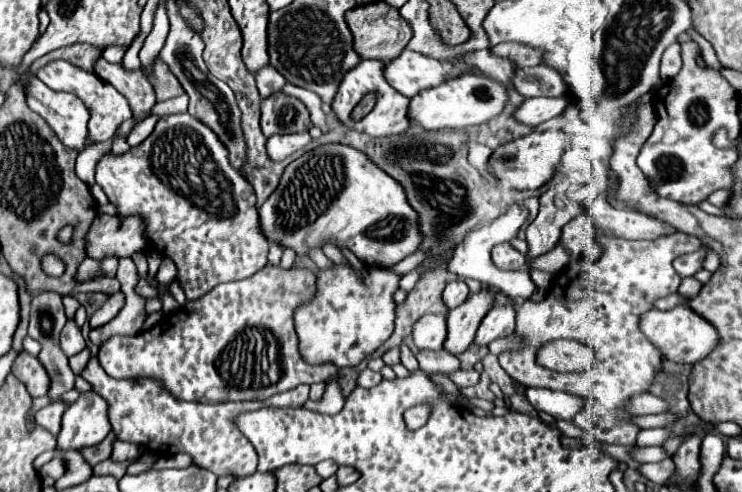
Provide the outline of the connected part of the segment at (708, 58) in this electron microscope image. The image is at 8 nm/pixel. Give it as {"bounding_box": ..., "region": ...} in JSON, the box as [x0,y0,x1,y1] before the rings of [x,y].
{"bounding_box":[687,29,722,70],"region":[[[693,29],[688,30],[687,33],[699,45],[702,58],[707,66],[715,70],[719,70],[720,68],[722,69],[722,66],[719,63],[719,60],[717,59],[717,56],[711,44],[705,38],[702,38],[701,35]]]}

